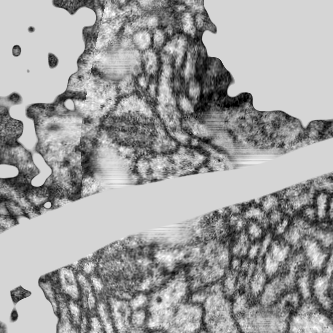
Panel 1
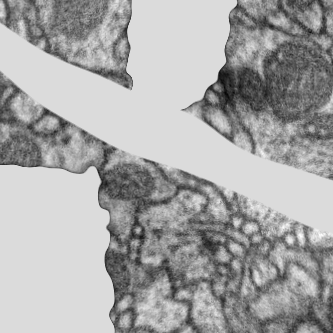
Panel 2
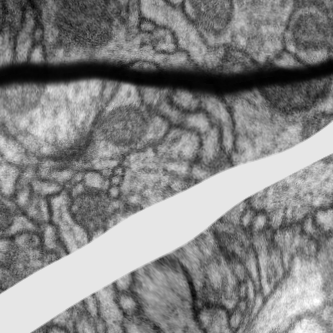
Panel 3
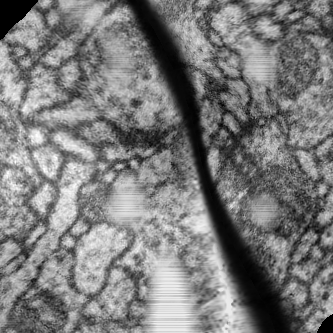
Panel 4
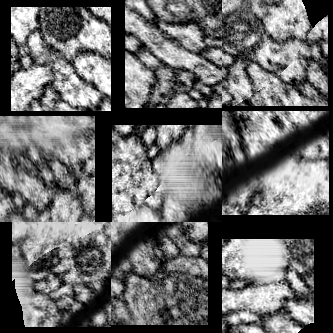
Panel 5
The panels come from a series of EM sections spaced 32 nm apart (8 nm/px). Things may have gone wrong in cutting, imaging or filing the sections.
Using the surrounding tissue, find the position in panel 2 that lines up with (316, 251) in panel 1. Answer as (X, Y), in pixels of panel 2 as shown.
(306, 278)

